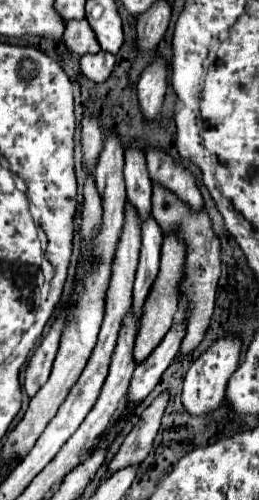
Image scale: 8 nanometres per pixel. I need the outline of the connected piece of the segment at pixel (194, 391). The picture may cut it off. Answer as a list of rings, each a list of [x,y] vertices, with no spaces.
[[[224,335],[220,339],[216,339],[208,351],[204,351],[188,369],[186,377],[184,377],[184,393],[182,393],[182,403],[184,407],[192,413],[192,415],[206,415],[214,409],[218,409],[220,401],[224,399],[226,393],[226,385],[230,375],[236,371],[238,367],[238,359],[240,359],[240,347],[242,341],[238,335]]]

